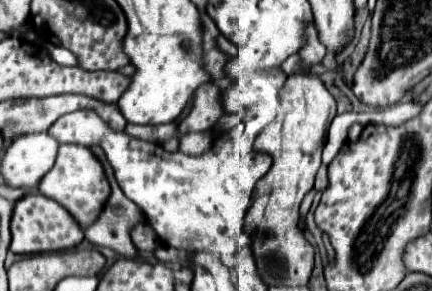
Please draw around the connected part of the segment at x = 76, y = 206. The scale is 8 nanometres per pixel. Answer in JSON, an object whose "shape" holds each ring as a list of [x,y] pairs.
{"shape":[[[59,145],[57,161],[53,169],[41,179],[39,183],[39,193],[45,197],[57,201],[61,207],[65,207],[73,217],[77,217],[77,223],[81,229],[87,229],[91,221],[101,215],[101,209],[105,207],[109,195],[111,195],[111,185],[105,177],[103,165],[99,159],[91,153],[89,147],[83,145]]]}

